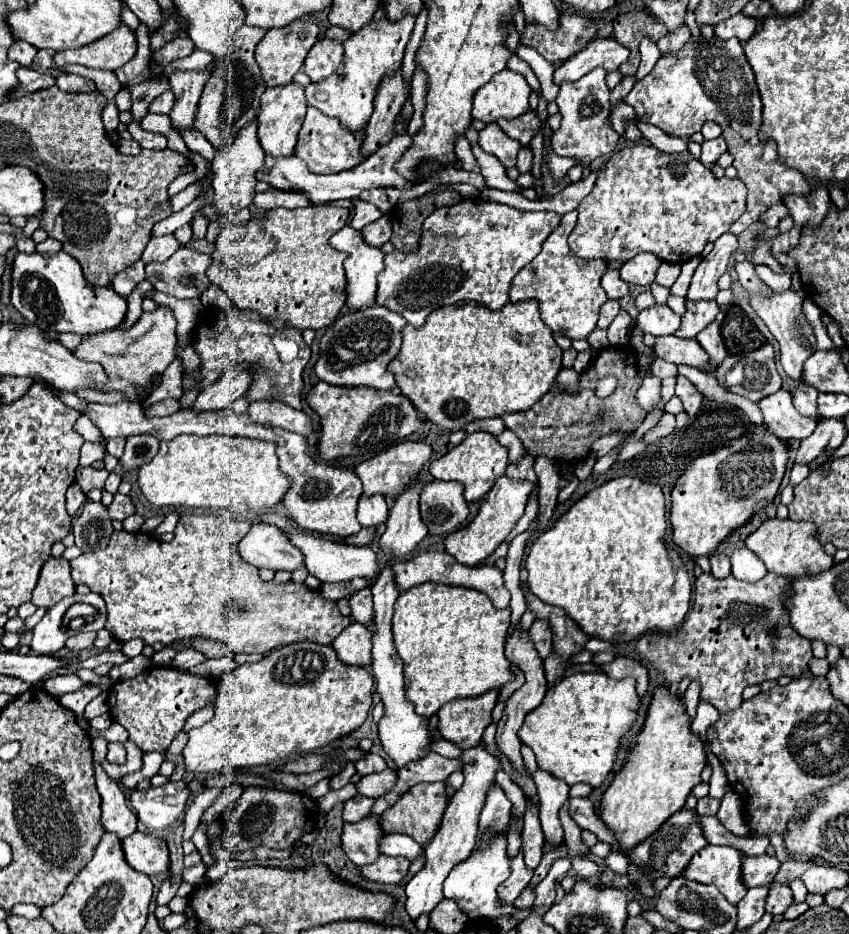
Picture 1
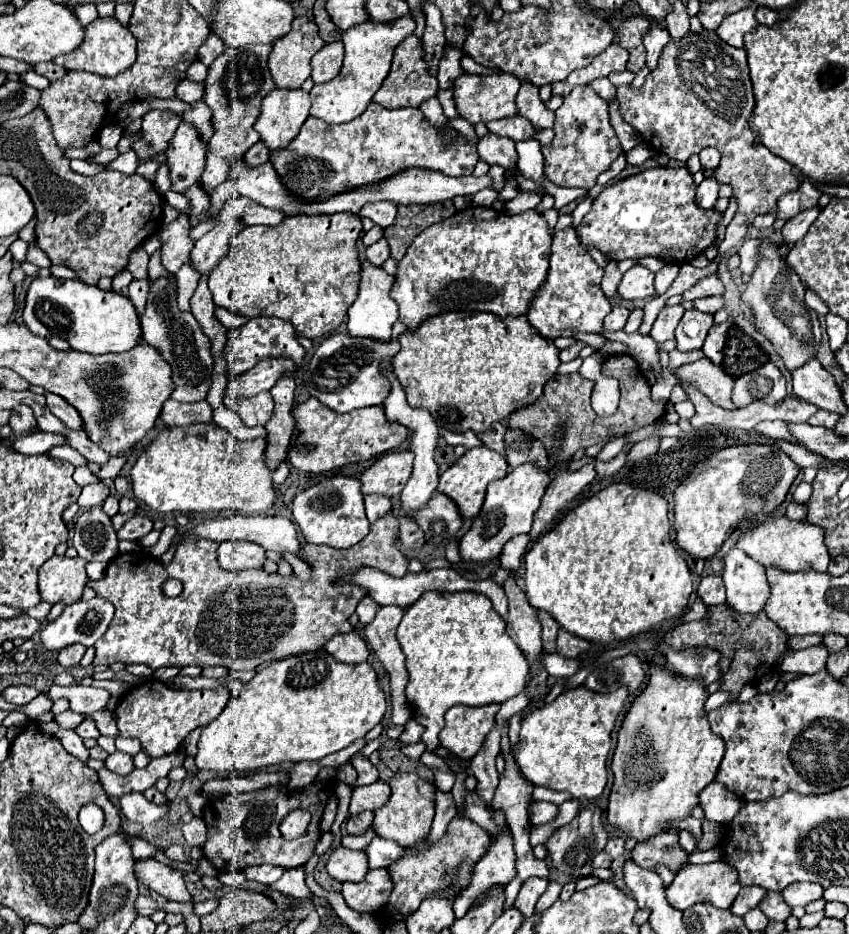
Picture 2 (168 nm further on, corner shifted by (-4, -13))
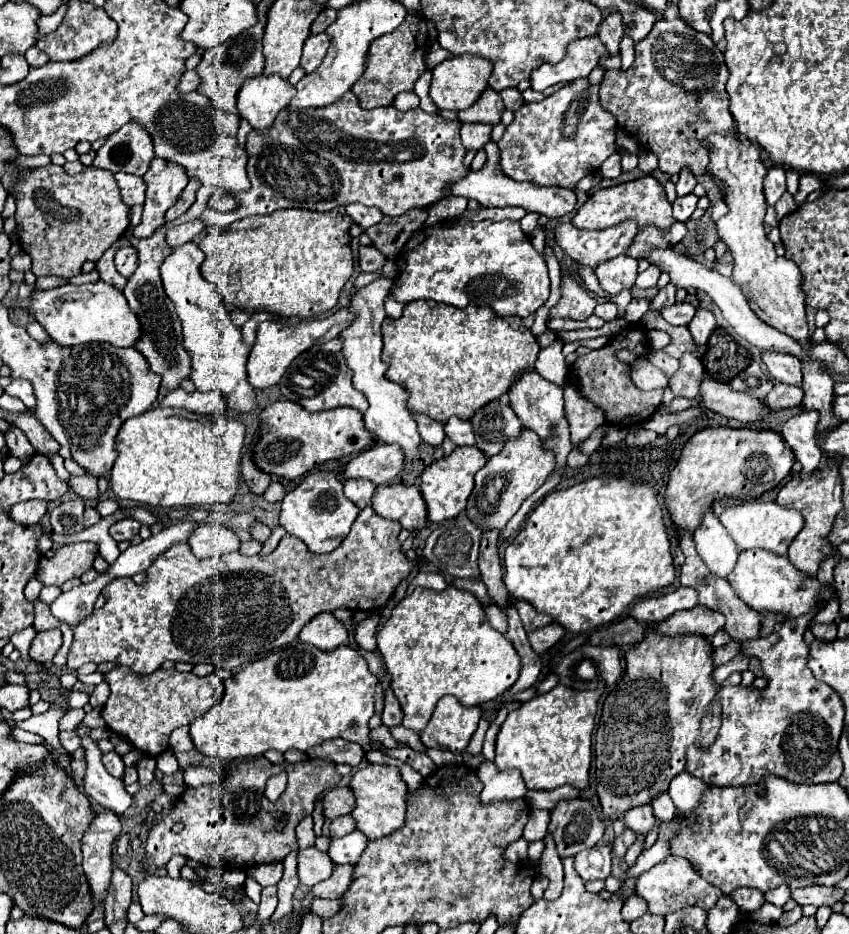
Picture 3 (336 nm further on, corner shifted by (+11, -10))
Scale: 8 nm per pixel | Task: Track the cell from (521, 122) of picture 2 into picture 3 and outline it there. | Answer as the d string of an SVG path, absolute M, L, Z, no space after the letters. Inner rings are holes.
M486 88L470 108L458 112L458 120L460 122L498 124L502 110L504 110L504 104L502 104L500 94L496 94L492 88Z

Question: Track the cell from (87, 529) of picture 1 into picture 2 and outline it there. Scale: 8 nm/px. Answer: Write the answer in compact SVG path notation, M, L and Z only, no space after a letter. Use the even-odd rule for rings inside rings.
M101 507L83 511L75 519L73 527L73 547L85 561L109 563L119 553L117 533L113 529L111 517L101 511Z

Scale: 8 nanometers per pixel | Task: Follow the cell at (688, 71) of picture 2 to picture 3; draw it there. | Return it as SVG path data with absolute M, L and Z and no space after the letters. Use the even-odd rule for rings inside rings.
M660 18L656 20L650 34L636 44L636 58L628 70L604 72L600 84L600 102L618 118L618 124L628 134L632 134L644 148L656 154L662 172L672 176L680 174L680 170L686 166L694 176L708 174L708 152L700 144L700 138L708 134L734 134L734 122L728 110L726 80L728 70L724 64L724 54L716 48L710 36L688 28L680 18Z

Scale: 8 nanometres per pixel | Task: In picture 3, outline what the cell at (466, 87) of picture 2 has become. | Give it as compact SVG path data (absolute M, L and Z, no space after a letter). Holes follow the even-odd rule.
M450 56L444 62L432 68L432 82L430 82L430 98L438 108L446 110L464 110L480 98L480 92L488 86L488 76L492 72L492 64L482 56Z

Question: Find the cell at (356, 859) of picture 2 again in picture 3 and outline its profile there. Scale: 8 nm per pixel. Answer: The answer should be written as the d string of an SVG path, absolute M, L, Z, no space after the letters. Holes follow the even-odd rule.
M314 846L300 850L296 862L298 862L296 872L298 872L300 884L304 884L308 888L326 880L332 874L332 868L334 868L332 860L328 860L328 856L324 856L324 852L316 850Z

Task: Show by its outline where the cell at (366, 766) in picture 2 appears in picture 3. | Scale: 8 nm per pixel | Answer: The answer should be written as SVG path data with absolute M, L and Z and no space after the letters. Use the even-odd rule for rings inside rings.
M342 738L336 740L326 740L320 746L314 746L306 752L310 758L330 758L334 762L342 762L342 764L350 764L352 768L360 766L360 762L364 760L364 750L360 744L354 742L346 742Z

